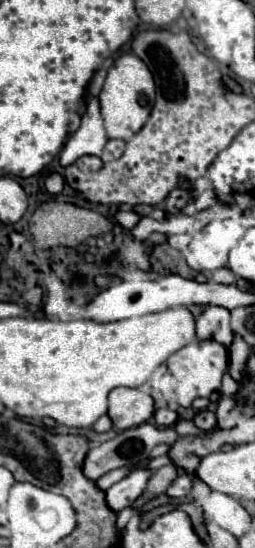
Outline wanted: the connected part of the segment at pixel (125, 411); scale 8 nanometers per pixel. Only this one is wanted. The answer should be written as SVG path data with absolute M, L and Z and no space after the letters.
M115 388L109 392L109 418L119 430L147 422L153 416L153 398L139 388Z

